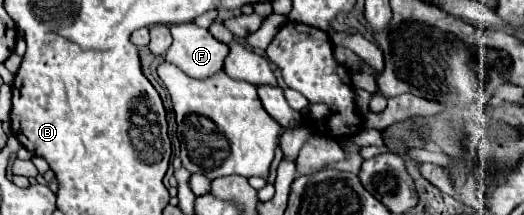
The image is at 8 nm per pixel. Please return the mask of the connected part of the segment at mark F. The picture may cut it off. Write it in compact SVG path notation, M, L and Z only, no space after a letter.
M186 22L186 24L174 24L170 26L170 32L172 32L172 46L168 48L166 52L166 60L174 66L178 66L184 74L188 74L190 78L212 78L216 76L216 72L222 72L224 70L224 60L228 56L228 46L218 42L206 28L198 28L196 24L192 22Z

